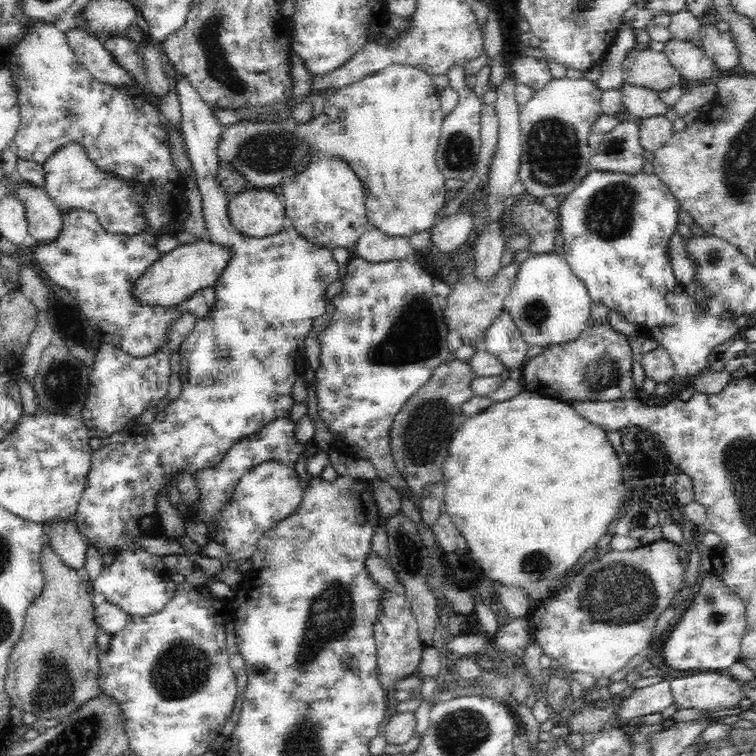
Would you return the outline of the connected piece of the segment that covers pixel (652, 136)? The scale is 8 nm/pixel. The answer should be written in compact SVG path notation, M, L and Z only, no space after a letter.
M672 114L643 118L638 131L640 146L651 155L656 152L674 134L672 130L673 121L674 116Z

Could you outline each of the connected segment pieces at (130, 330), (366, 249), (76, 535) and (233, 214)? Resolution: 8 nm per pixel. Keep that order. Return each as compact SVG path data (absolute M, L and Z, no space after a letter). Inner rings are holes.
M68 211L63 213L57 239L50 244L33 244L26 252L40 273L73 295L90 326L102 330L101 342L117 344L135 357L165 350L168 327L187 312L185 302L158 306L145 304L145 300L138 302L133 297L134 283L164 255L158 251L158 237L147 232L118 234L102 231L94 213Z
M376 227L362 233L351 253L370 262L410 260L417 255L410 248L408 237L390 236Z
M47 521L46 530L51 532L51 541L48 543L60 560L70 568L84 568L86 539L78 530L75 521Z
M249 187L228 199L226 214L244 236L274 236L287 226L280 191Z

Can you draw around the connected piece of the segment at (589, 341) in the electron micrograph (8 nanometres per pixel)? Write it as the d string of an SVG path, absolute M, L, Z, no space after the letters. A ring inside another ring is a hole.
M609 322L590 324L573 341L566 341L559 345L547 346L541 354L529 358L521 368L521 384L524 391L537 392L542 396L558 399L562 402L576 402L576 400L618 400L627 398L634 391L632 380L632 361L634 359L632 346L628 337L619 333Z

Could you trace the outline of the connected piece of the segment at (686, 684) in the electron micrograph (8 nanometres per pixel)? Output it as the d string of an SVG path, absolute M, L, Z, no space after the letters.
M725 671L698 672L669 678L673 704L677 710L696 708L712 715L720 708L735 708L744 698L742 683Z

